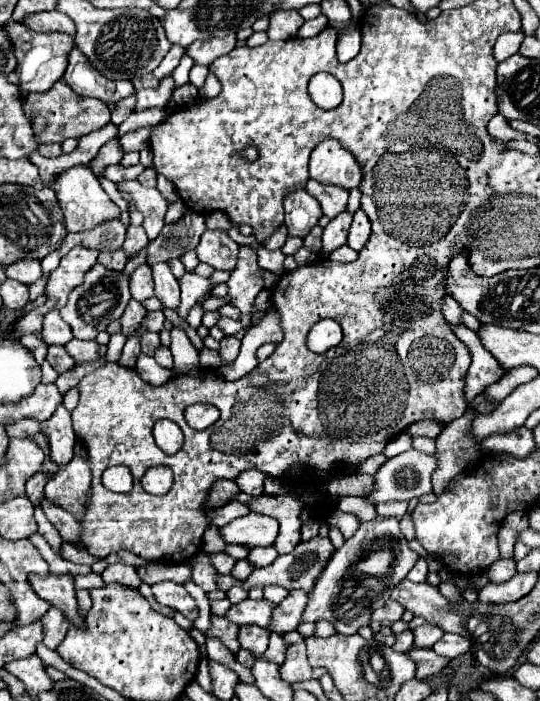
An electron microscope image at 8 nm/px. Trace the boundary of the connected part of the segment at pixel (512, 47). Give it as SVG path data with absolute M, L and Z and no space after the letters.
M503 33L495 43L495 59L503 61L519 51L519 45L523 41L523 33Z

